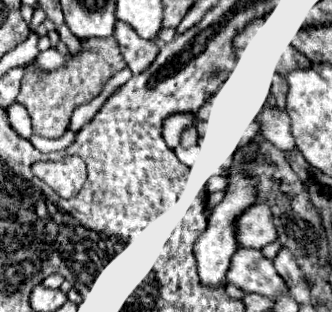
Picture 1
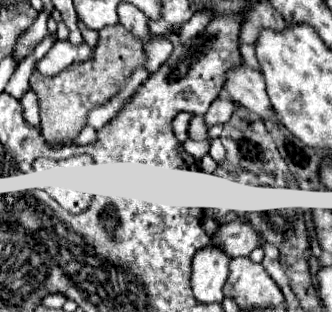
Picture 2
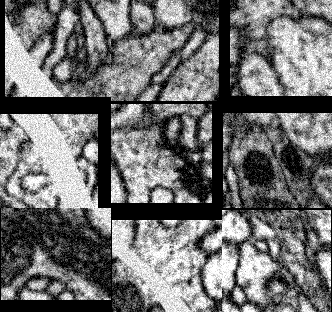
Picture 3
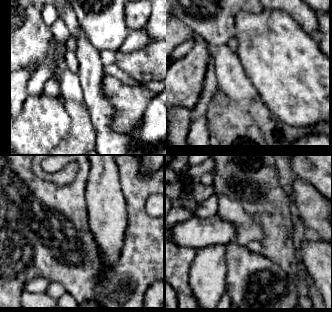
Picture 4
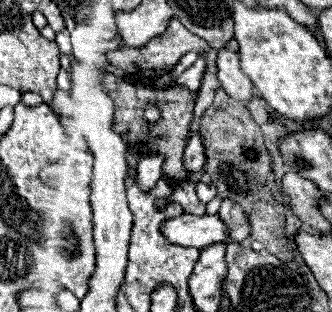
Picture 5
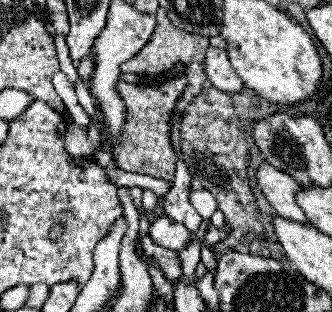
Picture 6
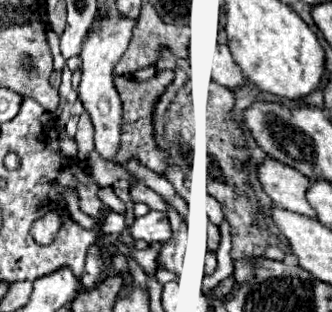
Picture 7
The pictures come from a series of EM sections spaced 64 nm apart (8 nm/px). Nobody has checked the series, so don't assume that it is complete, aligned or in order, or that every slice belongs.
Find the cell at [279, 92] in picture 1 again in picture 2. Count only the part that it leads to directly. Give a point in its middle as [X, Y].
[248, 50]

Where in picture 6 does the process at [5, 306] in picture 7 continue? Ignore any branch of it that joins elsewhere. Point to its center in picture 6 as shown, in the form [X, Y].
[39, 293]

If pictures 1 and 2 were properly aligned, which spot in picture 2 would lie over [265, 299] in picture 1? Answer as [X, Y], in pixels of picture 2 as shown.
[255, 301]

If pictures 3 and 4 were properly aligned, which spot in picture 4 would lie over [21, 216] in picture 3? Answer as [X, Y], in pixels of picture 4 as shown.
[30, 217]

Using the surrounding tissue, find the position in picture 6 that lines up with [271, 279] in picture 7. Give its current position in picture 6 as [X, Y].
[260, 277]

